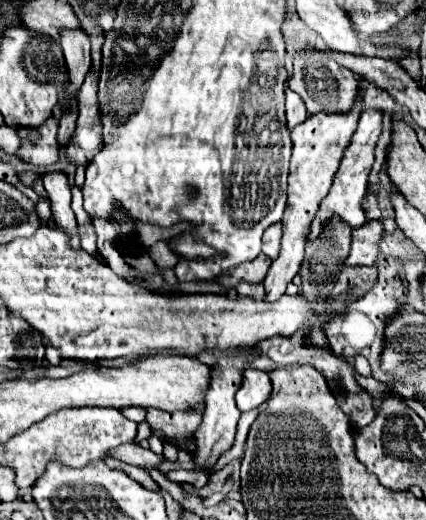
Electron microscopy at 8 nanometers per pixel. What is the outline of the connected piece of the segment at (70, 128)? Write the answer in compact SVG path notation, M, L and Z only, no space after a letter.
M73 108L73 112L67 112L67 114L59 116L59 132L57 132L59 146L67 144L67 140L75 132L75 120L77 120L77 110L75 108Z

